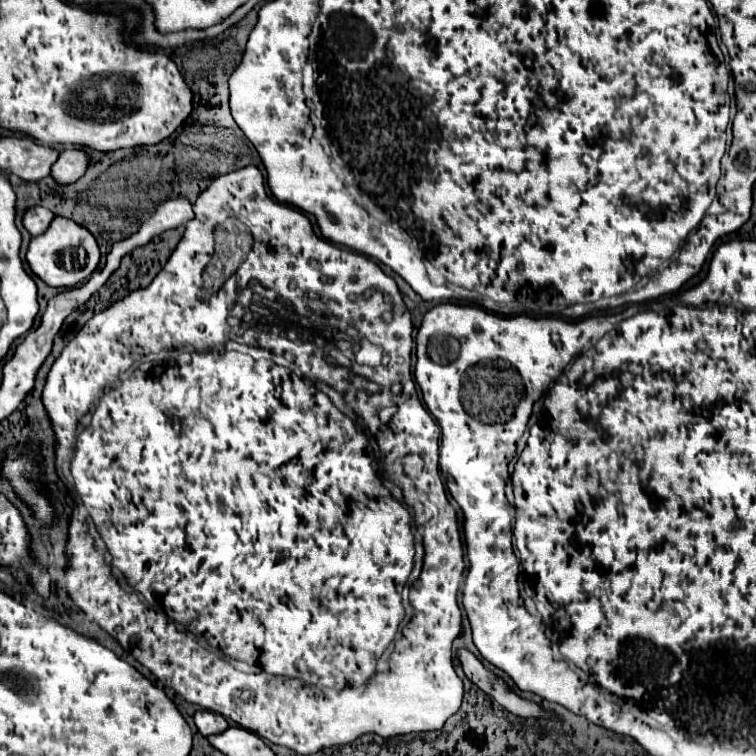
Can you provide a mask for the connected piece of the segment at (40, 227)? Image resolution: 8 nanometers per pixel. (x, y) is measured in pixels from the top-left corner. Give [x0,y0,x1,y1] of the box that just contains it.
[23,206,55,236]

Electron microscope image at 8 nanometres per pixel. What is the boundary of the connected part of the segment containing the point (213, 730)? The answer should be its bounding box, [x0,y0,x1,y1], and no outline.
[195,710,229,736]

